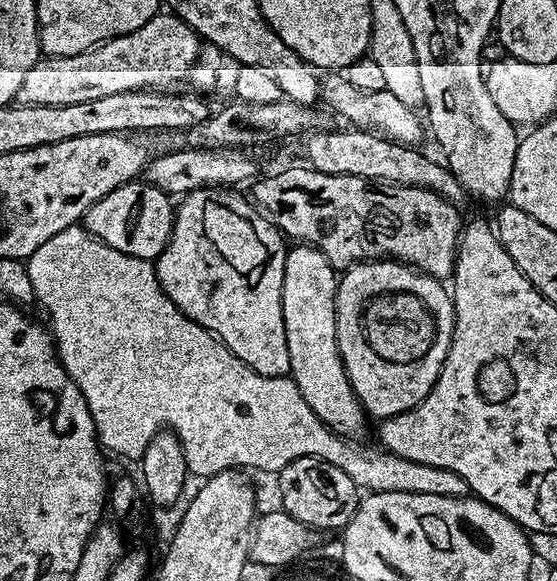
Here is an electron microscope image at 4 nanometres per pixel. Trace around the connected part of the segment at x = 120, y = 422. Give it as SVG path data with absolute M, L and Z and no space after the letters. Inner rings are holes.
M81 224L60 231L60 235L52 235L52 239L48 239L48 243L40 243L40 247L36 247L34 254L25 258L24 264L28 271L28 279L32 279L35 298L39 302L42 300L43 307L50 312L51 322L49 321L49 324L52 326L52 336L56 342L58 359L76 383L76 387L80 387L80 391L88 403L88 411L94 420L94 430L98 432L98 440L107 450L110 448L112 452L119 453L122 457L140 459L144 455L148 443L152 443L154 436L163 427L169 427L180 439L187 470L193 476L195 473L198 479L215 477L217 473L222 473L226 469L242 471L259 469L262 473L277 475L282 472L284 467L288 467L288 463L292 463L296 459L319 457L321 461L327 461L340 467L340 471L344 471L348 475L348 479L352 479L358 484L359 490L362 491L371 493L404 491L412 495L448 495L449 497L465 497L470 493L468 483L464 483L464 479L460 479L460 475L456 475L456 471L448 471L444 467L428 467L428 463L412 463L412 459L400 459L396 454L385 451L364 453L360 448L350 446L353 444L347 438L333 433L314 414L312 407L308 407L308 403L304 403L304 395L300 395L300 387L296 387L293 377L289 375L265 377L252 371L252 367L248 367L240 359L231 357L229 349L225 348L213 333L185 317L176 307L176 303L172 303L172 299L168 299L168 295L158 282L157 268L151 262L136 259L132 255L124 255L124 251L116 251L116 247L108 247L108 243L96 239Z

